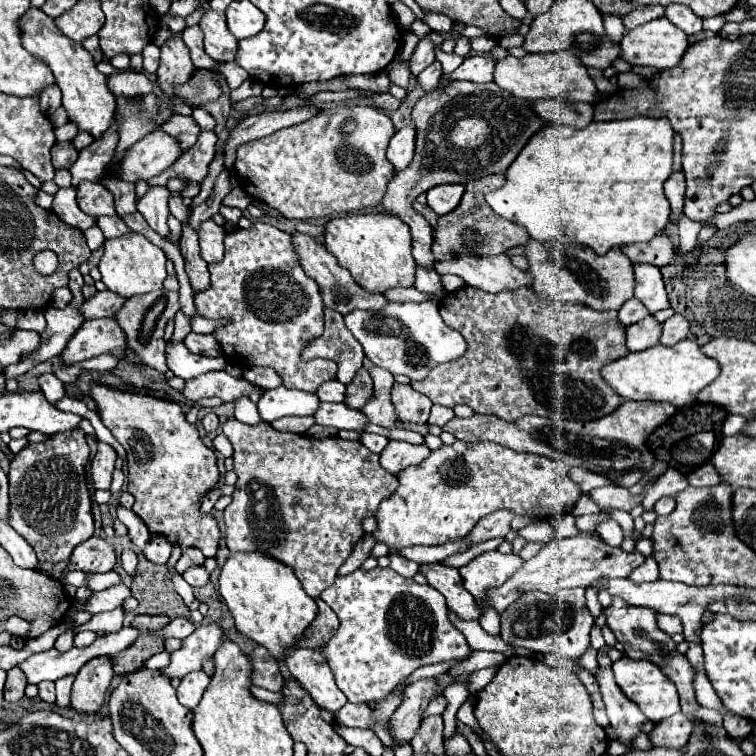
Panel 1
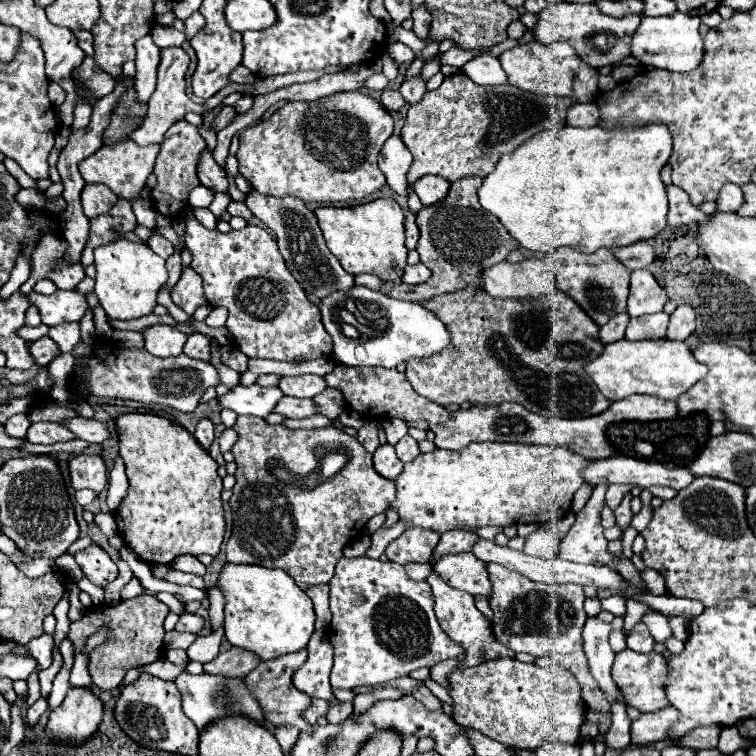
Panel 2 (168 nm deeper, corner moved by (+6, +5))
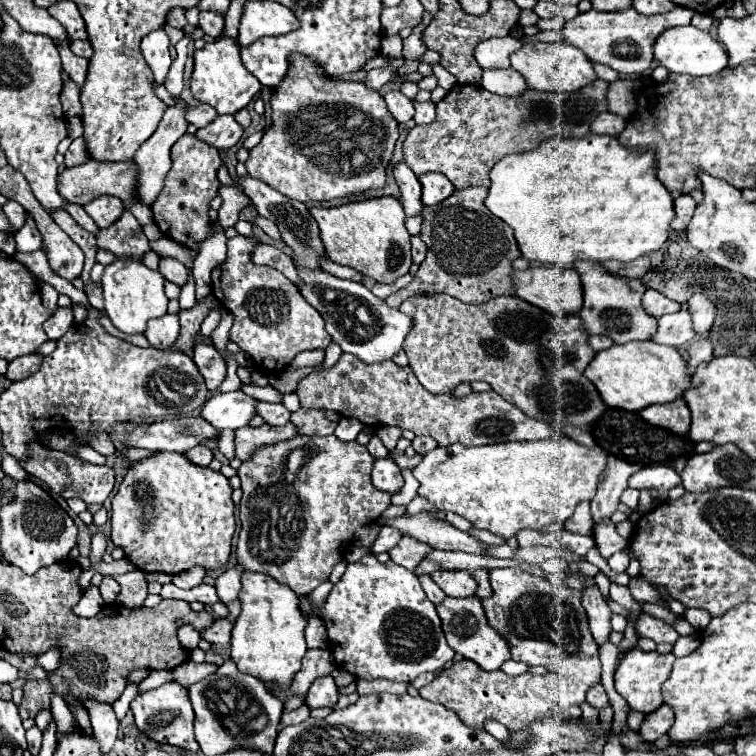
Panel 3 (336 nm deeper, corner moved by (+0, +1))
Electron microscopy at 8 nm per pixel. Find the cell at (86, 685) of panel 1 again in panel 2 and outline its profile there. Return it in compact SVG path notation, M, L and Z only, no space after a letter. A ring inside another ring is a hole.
M69 688L63 704L55 708L47 722L49 740L71 740L73 744L85 742L103 718L103 702L91 688Z

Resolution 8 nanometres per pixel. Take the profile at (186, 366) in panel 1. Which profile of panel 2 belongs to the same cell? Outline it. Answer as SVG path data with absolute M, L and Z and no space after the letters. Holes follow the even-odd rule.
M155 324L145 330L143 338L145 338L145 350L149 354L159 358L169 358L183 354L183 344L187 336L167 324Z

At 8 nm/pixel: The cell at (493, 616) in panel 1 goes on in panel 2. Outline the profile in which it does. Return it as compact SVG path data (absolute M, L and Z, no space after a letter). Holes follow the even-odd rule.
M473 552L447 554L433 564L435 572L453 588L463 590L471 596L491 596L491 580L487 562L473 556Z

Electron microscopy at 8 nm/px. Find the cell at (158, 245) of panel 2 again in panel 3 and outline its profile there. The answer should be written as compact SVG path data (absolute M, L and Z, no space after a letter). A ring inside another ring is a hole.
M161 258L159 272L163 274L165 280L169 280L169 282L173 282L177 286L187 284L187 268L181 262L177 262L175 258Z

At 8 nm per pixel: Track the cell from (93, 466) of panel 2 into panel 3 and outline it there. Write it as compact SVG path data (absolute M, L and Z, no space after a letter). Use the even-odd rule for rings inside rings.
M49 450L49 456L43 462L33 460L33 464L25 464L25 470L41 480L51 492L63 498L81 498L85 504L103 504L115 484L115 472L111 466L93 466L89 462L81 462L79 458L71 458L69 454L55 450Z

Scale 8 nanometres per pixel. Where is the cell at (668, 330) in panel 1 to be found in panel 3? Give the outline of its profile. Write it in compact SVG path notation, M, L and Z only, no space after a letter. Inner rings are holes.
M693 294L687 304L689 304L689 314L693 318L695 332L697 334L709 332L709 328L713 326L713 320L715 320L713 300L709 300L705 294Z

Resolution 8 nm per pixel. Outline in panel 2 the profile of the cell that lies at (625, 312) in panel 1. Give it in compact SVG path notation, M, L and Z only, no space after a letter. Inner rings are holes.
M621 312L617 316L613 316L605 326L601 326L601 332L599 332L599 338L609 344L609 342L617 342L625 336L625 328L629 324L629 314L627 312Z

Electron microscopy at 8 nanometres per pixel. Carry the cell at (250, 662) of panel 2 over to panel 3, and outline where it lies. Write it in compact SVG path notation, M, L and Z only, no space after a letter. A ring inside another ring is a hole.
M185 660L185 664L179 664L177 668L173 668L171 674L173 674L173 680L175 680L175 682L179 682L179 684L185 686L185 688L189 688L189 686L195 684L197 680L213 674L215 668L217 668L215 664L207 664L207 662L195 664L193 660Z

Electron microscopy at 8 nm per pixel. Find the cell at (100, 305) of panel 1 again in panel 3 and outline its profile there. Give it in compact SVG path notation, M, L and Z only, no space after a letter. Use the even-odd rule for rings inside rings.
M57 308L57 312L43 324L43 330L49 340L59 340L69 330L71 324L73 324L73 310Z

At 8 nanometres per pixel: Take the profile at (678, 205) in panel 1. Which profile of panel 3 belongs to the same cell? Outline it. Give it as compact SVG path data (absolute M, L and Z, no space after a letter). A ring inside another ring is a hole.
M681 194L677 200L675 200L675 218L671 222L671 230L679 232L679 230L685 230L685 224L689 224L691 216L693 216L693 208L695 208L695 200L687 194Z

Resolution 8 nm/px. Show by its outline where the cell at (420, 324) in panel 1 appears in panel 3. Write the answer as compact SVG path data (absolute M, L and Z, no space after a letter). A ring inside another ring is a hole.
M297 268L297 276L303 280L303 284L299 286L299 292L323 316L325 330L341 346L343 352L351 352L363 362L375 364L375 362L391 360L401 350L401 344L411 328L409 316L405 316L395 308L389 308L381 298L377 298L371 290L367 290L359 282L343 280L323 270L311 270L311 268ZM325 288L333 288L337 292L335 302L329 304L323 300Z

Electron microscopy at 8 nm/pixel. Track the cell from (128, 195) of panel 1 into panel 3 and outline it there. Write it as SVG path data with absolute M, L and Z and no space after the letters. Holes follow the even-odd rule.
M123 212L123 216L111 226L97 234L97 246L111 250L115 256L125 260L143 260L143 256L151 250L149 240L141 232L141 224L137 224L131 212Z

